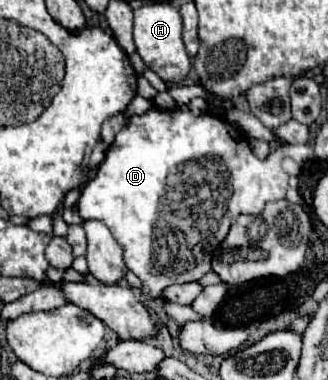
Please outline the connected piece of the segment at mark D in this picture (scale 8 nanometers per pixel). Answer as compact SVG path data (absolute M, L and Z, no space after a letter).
M149 109L145 115L139 115L139 117L131 117L127 127L121 129L113 141L113 145L109 147L107 151L107 157L105 161L101 163L95 179L91 183L87 183L87 187L83 189L81 197L79 197L79 215L81 219L97 219L97 221L103 221L111 235L115 237L115 241L123 247L123 259L125 259L125 265L129 271L133 271L139 279L141 279L141 295L155 301L155 299L163 299L163 291L169 287L169 285L175 285L175 283L189 283L189 281L199 281L205 273L211 271L211 257L213 257L213 251L223 243L223 239L227 237L229 233L229 227L231 223L239 217L239 215L259 215L265 207L267 201L277 201L277 199L285 199L285 191L287 191L287 181L289 181L289 175L283 171L281 167L281 161L283 157L289 155L289 151L309 151L311 147L307 145L285 145L281 149L275 149L271 151L265 159L257 159L251 149L249 149L249 143L247 139L237 131L233 129L225 119L221 119L219 115L211 115L211 113L203 113L199 117L191 115L189 111L163 111L163 109Z

